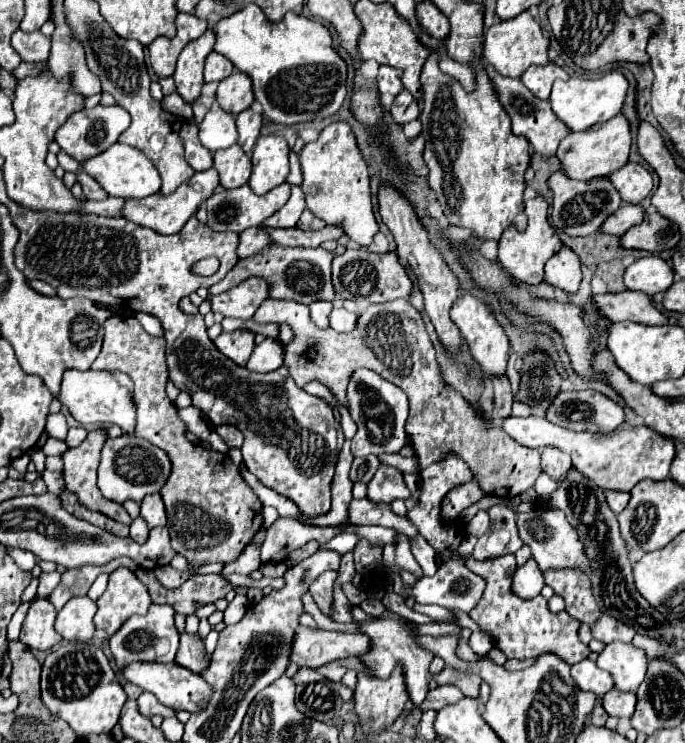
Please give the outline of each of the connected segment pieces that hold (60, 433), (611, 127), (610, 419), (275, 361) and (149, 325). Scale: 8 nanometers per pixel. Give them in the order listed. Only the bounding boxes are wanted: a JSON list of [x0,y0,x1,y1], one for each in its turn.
[[45,412,69,440],[557,114,631,180],[547,390,625,434],[247,338,283,372],[135,312,163,336]]

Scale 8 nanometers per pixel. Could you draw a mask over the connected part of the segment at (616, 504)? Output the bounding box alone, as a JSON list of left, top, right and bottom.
[605,490,629,514]

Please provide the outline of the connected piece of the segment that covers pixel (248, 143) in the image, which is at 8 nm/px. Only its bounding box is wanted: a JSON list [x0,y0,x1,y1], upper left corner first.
[235,108,263,154]

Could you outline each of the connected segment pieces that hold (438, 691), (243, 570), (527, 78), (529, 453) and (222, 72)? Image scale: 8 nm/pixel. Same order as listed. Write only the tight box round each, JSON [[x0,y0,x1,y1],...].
[[419,684,463,710],[221,545,261,576],[521,64,569,100],[253,298,541,498],[205,52,233,82]]

